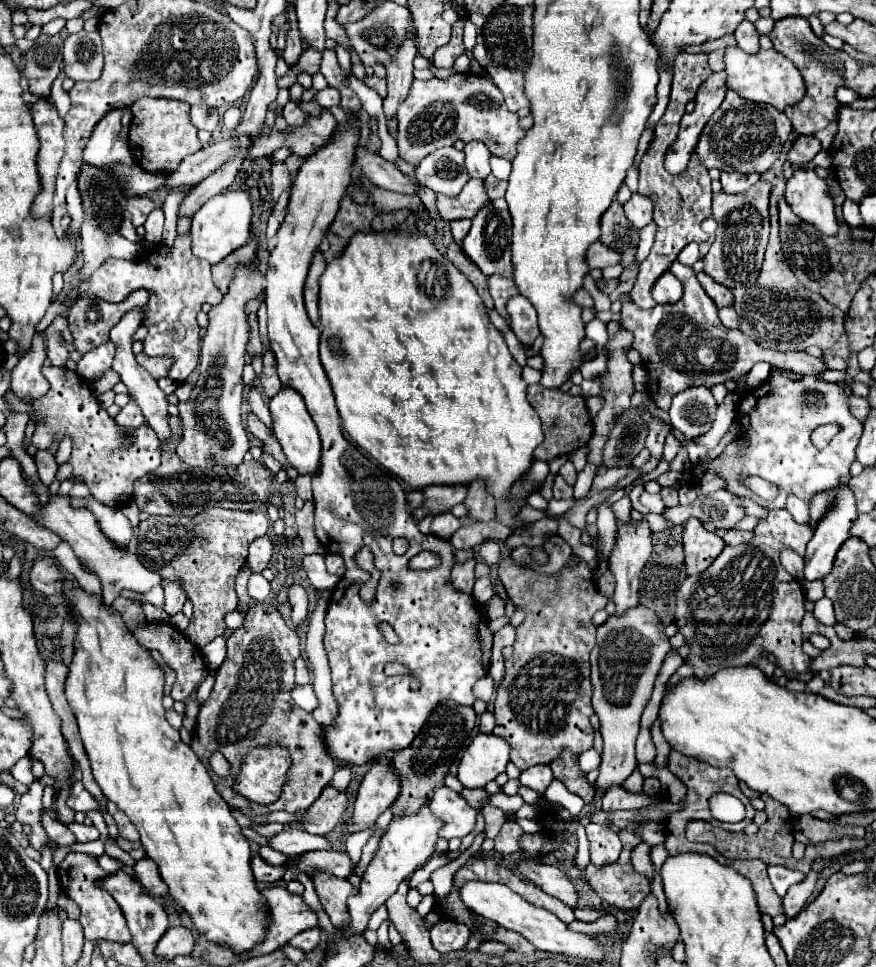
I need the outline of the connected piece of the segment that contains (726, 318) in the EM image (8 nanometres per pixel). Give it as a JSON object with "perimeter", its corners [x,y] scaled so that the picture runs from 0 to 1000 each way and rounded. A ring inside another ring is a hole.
{"perimeter":[[[830,316],[830,319],[823,319],[823,321],[821,321],[821,329],[823,329],[823,333],[825,333],[830,339],[844,339],[841,323],[839,323],[834,316]]]}

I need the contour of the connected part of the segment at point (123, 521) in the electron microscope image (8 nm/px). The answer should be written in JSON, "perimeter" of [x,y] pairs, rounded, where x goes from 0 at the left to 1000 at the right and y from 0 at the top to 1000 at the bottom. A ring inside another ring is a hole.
{"perimeter":[[[81,515],[81,521],[83,521],[83,525],[97,523],[99,527],[104,527],[113,546],[115,546],[115,550],[120,550],[120,554],[124,554],[134,563],[134,567],[147,567],[150,565],[152,544],[136,525],[124,525],[108,515],[104,515],[104,517]]]}

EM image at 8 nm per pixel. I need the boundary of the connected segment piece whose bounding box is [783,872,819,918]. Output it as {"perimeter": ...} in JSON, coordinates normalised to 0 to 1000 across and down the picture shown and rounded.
{"perimeter":[[[924,902],[921,908],[919,908],[914,914],[908,914],[908,916],[901,918],[901,922],[898,922],[896,929],[894,929],[896,947],[905,949],[905,947],[910,947],[910,945],[919,939],[919,935],[924,933],[924,927],[926,927],[928,920],[930,920],[933,908],[935,908],[933,902]]]}

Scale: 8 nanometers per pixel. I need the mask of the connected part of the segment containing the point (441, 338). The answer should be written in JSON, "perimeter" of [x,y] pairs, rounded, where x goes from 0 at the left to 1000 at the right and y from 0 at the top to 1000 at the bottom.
{"perimeter":[[[455,238],[430,242],[430,240],[408,240],[396,256],[392,259],[392,265],[387,269],[380,269],[371,283],[366,285],[366,302],[364,302],[364,327],[366,327],[366,376],[371,381],[371,387],[378,395],[378,403],[382,410],[382,418],[392,436],[392,443],[396,449],[414,463],[419,465],[437,484],[442,484],[446,490],[458,494],[469,505],[485,505],[492,501],[503,503],[533,503],[540,496],[549,494],[558,507],[558,511],[565,515],[565,538],[576,542],[579,546],[604,546],[604,542],[595,540],[590,534],[595,525],[602,521],[602,513],[597,517],[590,517],[583,509],[583,505],[599,494],[608,480],[608,467],[620,455],[618,434],[613,426],[602,416],[602,397],[595,391],[595,378],[586,372],[581,366],[581,360],[574,352],[574,345],[561,335],[556,327],[556,319],[551,310],[545,306],[545,300],[535,290],[517,277],[517,273],[492,252],[487,244],[481,242],[462,242]]]}

